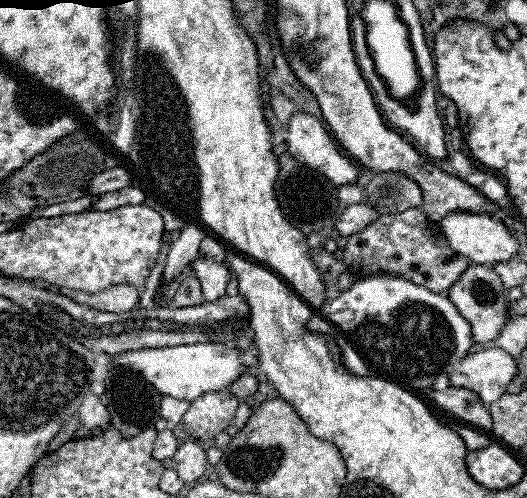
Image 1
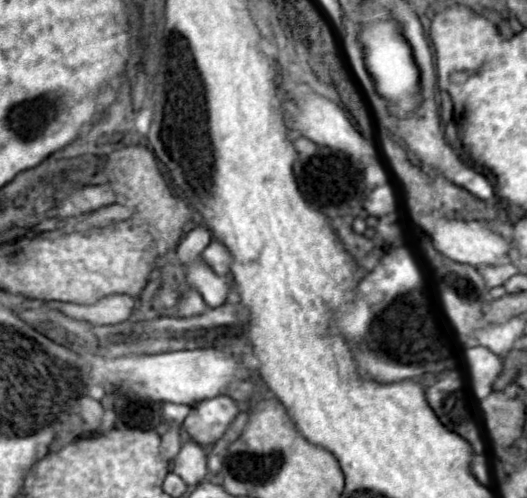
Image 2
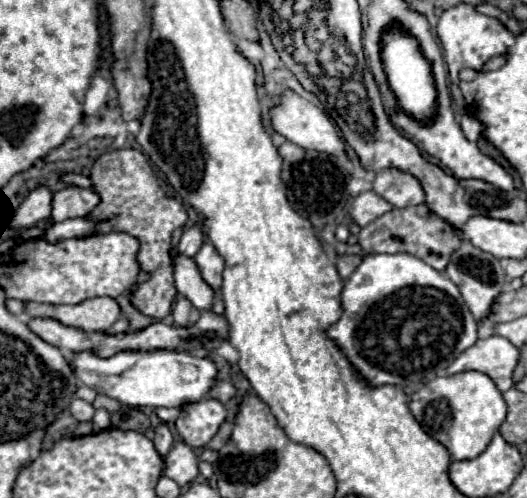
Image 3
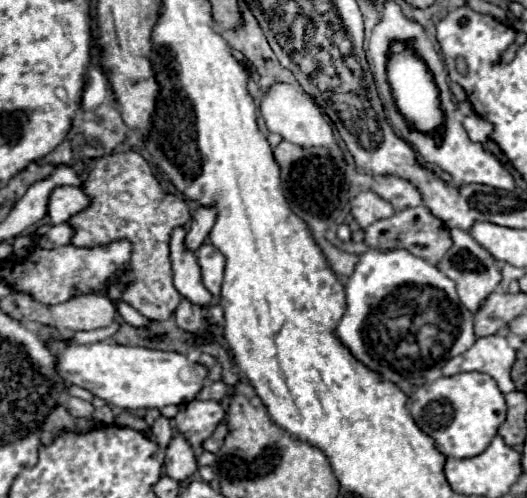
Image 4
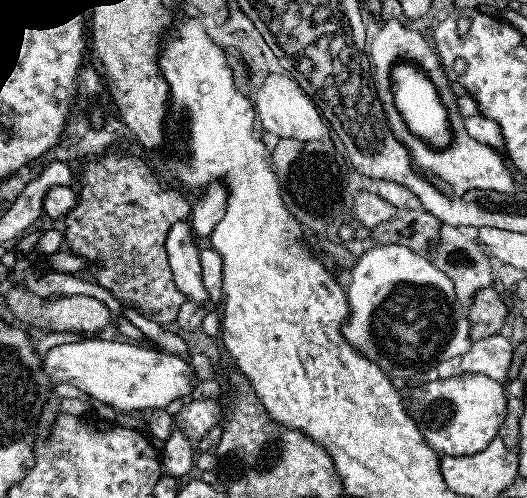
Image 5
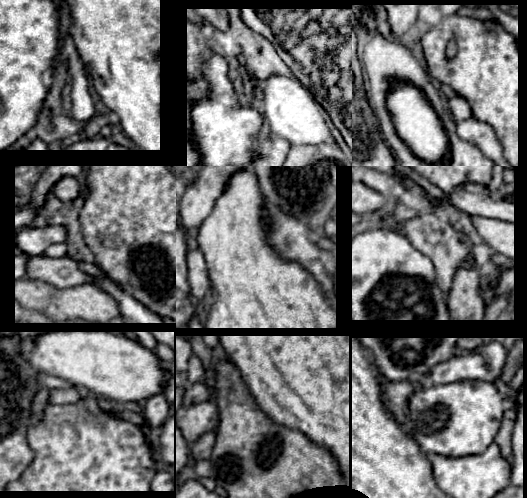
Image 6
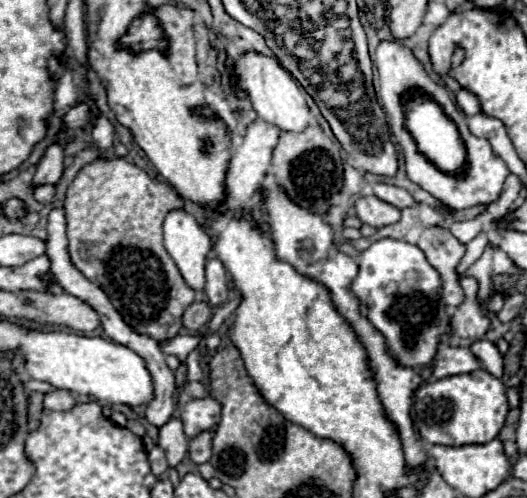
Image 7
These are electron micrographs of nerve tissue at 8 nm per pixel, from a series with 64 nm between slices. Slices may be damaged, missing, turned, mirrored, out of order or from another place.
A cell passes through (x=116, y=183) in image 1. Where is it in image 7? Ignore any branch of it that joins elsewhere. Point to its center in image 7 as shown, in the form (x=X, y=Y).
(x=44, y=193)

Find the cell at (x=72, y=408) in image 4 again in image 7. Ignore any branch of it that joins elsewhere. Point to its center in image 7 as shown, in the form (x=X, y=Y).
(x=57, y=400)

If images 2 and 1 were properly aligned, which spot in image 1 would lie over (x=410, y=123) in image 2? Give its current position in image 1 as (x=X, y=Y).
(x=417, y=127)

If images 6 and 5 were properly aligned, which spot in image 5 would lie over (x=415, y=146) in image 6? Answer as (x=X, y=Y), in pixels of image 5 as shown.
(x=424, y=142)

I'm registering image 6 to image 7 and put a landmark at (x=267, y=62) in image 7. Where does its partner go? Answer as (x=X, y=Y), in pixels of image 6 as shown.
(x=278, y=71)

